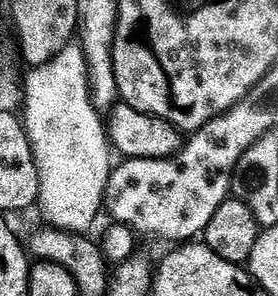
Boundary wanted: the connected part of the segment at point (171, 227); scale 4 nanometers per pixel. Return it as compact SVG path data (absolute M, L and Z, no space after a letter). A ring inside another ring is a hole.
M235 114L220 116L223 128L215 128L215 136L207 136L201 128L186 141L185 150L174 158L166 160L133 160L122 161L123 165L112 171L107 183L106 207L111 208L111 220L116 224L124 224L131 231L143 236L156 236L159 240L179 240L175 242L191 242L206 233L213 214L229 199L227 192L231 188L233 173L240 167L243 157L239 148L252 146L247 143L247 136L239 140L231 140L231 144L215 144L219 140L219 132L227 136L231 132L231 124L235 124ZM231 148L235 148L235 156L231 156Z

